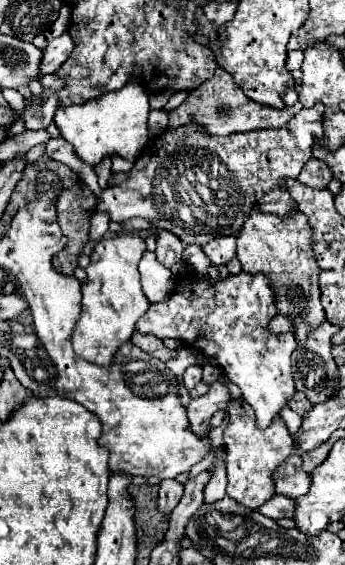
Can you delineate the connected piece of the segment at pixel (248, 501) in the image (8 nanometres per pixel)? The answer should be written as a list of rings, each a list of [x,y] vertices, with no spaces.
[[[242,398],[230,400],[228,406],[230,424],[224,430],[226,444],[226,472],[228,472],[228,488],[226,494],[240,506],[248,510],[260,508],[268,498],[274,496],[274,470],[294,452],[292,436],[286,430],[284,422],[276,422],[268,426],[268,430],[256,428],[254,410]]]

